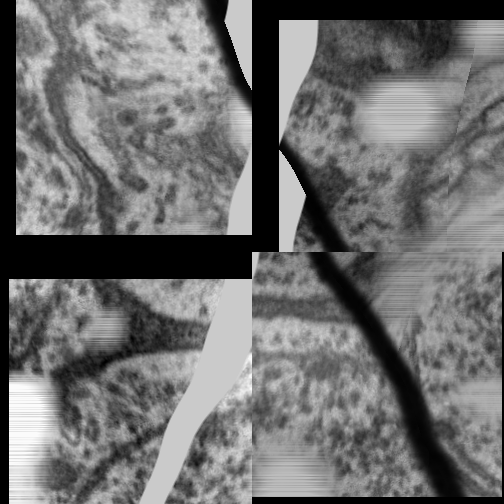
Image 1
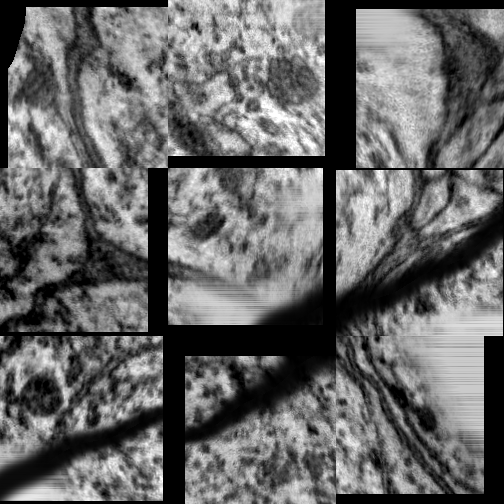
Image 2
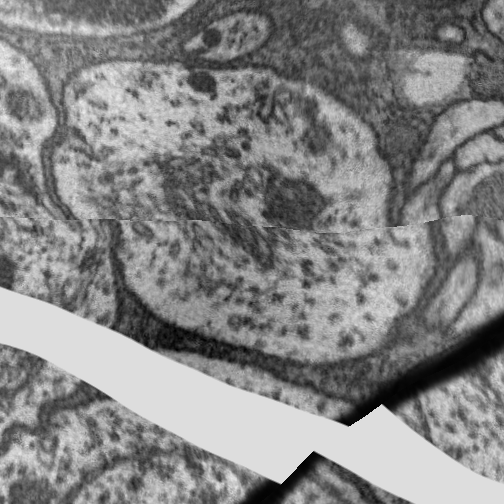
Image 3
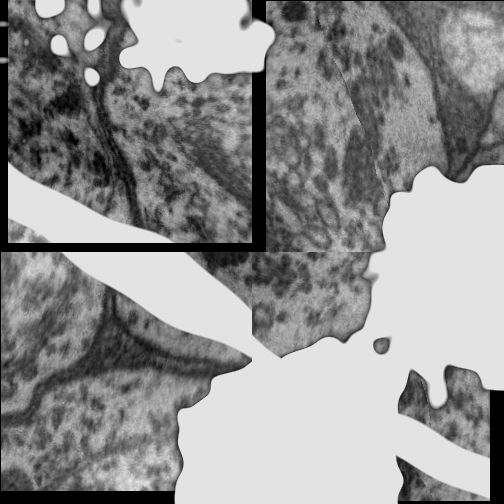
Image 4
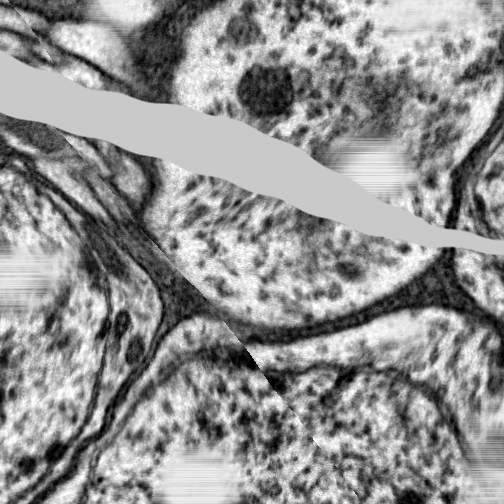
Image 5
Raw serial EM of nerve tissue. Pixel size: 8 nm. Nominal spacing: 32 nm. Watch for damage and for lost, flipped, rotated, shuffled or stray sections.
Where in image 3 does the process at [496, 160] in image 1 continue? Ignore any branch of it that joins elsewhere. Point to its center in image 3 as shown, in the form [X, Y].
[497, 202]

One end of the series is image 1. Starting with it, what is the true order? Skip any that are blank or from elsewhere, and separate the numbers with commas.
1, 3, 5, 2, 4

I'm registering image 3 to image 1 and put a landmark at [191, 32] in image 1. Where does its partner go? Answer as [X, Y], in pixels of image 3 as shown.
[156, 108]

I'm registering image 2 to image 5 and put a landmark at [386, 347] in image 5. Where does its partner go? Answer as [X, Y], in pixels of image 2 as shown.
[180, 311]

